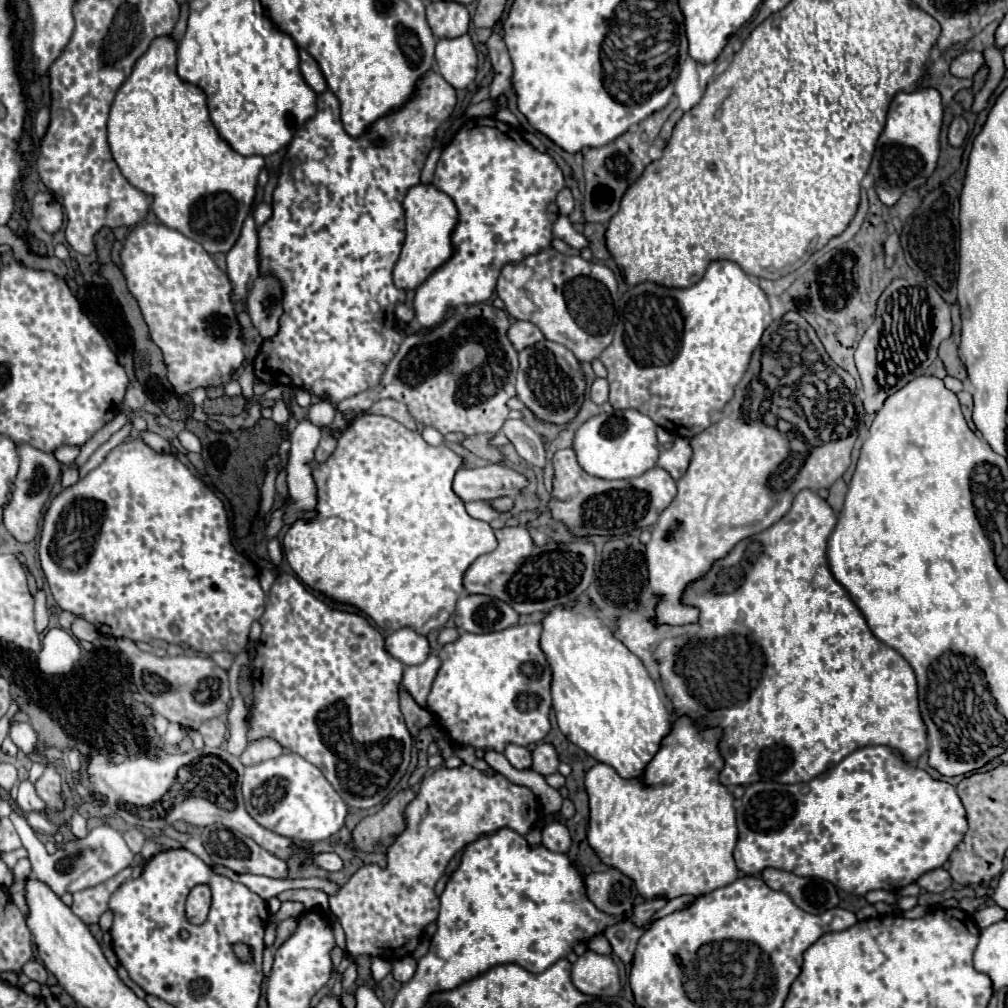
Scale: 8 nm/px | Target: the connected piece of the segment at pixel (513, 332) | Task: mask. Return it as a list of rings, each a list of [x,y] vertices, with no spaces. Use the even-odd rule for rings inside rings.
[[[512,321],[510,331],[508,331],[508,339],[510,339],[510,343],[514,343],[516,351],[522,351],[524,347],[530,347],[530,345],[542,341],[544,335],[540,333],[538,327],[534,327],[528,321]]]

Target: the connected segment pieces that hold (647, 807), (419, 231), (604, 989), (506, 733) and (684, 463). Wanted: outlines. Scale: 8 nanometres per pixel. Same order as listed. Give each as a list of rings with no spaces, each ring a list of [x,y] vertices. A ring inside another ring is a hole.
[[[674,717],[670,733],[662,739],[662,747],[656,751],[646,771],[638,777],[638,785],[630,785],[630,779],[622,779],[614,767],[606,763],[596,763],[586,773],[584,783],[590,797],[588,841],[606,865],[620,869],[636,883],[644,899],[656,895],[672,899],[686,893],[700,897],[738,879],[732,857],[738,835],[732,805],[734,797],[718,779],[724,767],[718,739],[722,739],[722,731],[714,731],[714,727],[710,727],[710,731],[698,731],[690,719]]]
[[[418,183],[410,187],[402,205],[406,211],[406,239],[400,259],[394,267],[394,285],[408,291],[422,285],[440,265],[444,265],[452,257],[454,247],[450,235],[458,219],[458,211],[454,207],[454,201],[444,191],[438,191],[432,183]]]
[[[586,949],[572,967],[572,983],[586,995],[618,995],[618,967],[612,957]]]
[[[538,623],[514,625],[498,633],[460,633],[454,643],[444,645],[438,651],[440,669],[432,683],[432,691],[426,701],[426,709],[436,715],[438,727],[442,727],[454,743],[466,743],[476,749],[492,749],[504,753],[508,743],[528,747],[530,743],[542,741],[550,731],[550,667],[544,653],[540,651],[540,631]]]
[[[676,437],[674,439],[674,445],[670,449],[664,449],[660,453],[660,459],[658,459],[658,467],[662,467],[664,471],[670,473],[670,477],[674,481],[678,481],[686,469],[688,469],[688,463],[690,463],[690,457],[692,457],[692,447],[690,447],[690,439],[684,439],[684,437]]]

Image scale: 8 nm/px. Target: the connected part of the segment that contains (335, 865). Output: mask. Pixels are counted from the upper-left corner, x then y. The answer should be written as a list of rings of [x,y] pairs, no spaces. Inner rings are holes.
[[[336,853],[314,855],[314,863],[320,865],[322,869],[326,869],[326,871],[338,871],[338,869],[342,869],[342,859]]]

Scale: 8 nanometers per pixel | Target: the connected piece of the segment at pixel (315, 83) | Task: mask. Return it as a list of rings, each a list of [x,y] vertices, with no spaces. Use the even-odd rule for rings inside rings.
[[[300,49],[300,69],[302,69],[302,75],[304,75],[306,83],[308,83],[316,93],[324,93],[324,91],[328,89],[326,79],[324,79],[324,75],[322,75],[318,63],[316,63],[314,57],[312,57],[308,51],[304,51],[304,49]]]

